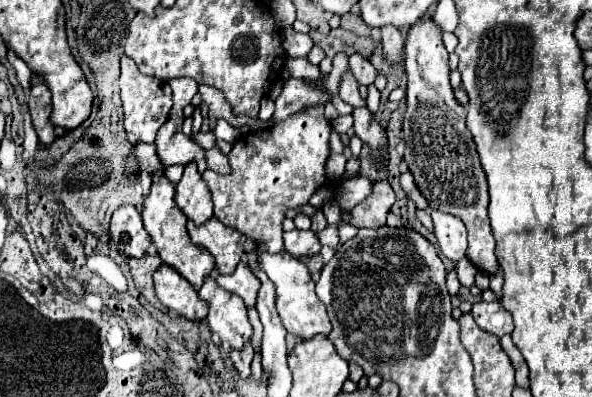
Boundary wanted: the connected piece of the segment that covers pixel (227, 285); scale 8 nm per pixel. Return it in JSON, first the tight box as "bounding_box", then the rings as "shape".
{"bounding_box":[215,260,259,308],"shape":[[[241,260],[237,264],[237,268],[235,268],[233,274],[229,274],[229,276],[219,274],[215,280],[227,292],[233,292],[233,294],[241,296],[243,302],[249,308],[255,308],[255,296],[259,292],[259,278],[249,270],[249,266],[247,266],[245,260]]]}

